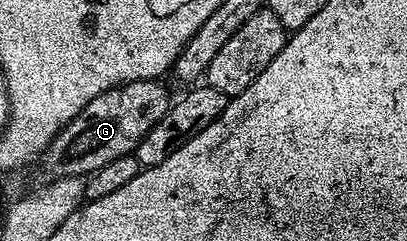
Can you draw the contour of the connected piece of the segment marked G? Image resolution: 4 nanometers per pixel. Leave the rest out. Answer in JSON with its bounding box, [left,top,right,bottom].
[43,80,171,179]

